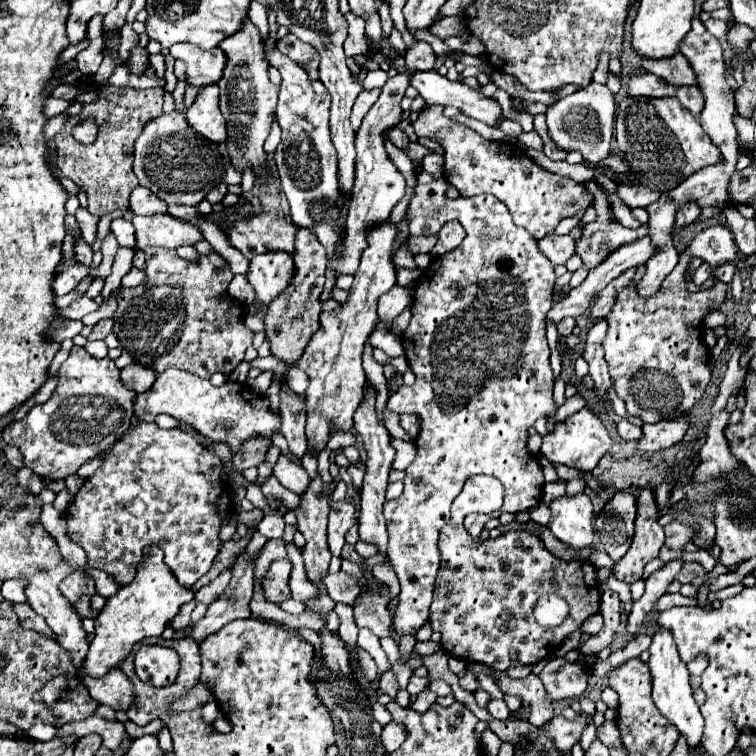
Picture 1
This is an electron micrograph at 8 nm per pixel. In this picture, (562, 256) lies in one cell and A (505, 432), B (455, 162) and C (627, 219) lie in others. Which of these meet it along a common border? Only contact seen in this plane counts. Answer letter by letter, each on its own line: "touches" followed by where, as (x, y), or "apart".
A: touches (544, 254)
B: touches (545, 235)
C: apart

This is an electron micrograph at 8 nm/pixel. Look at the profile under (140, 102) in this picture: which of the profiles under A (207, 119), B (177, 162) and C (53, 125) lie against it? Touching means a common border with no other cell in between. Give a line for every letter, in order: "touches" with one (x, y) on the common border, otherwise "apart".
A: apart
B: touches (134, 144)
C: touches (61, 129)

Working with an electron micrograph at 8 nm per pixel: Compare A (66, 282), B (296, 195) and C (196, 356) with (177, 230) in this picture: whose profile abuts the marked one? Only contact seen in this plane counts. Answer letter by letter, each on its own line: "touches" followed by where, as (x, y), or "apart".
A: apart
B: apart
C: touches (160, 247)

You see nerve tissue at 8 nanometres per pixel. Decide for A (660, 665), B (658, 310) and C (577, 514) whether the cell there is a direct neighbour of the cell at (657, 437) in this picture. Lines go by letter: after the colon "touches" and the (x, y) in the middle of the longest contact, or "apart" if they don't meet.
A: apart
B: touches (667, 418)
C: apart

